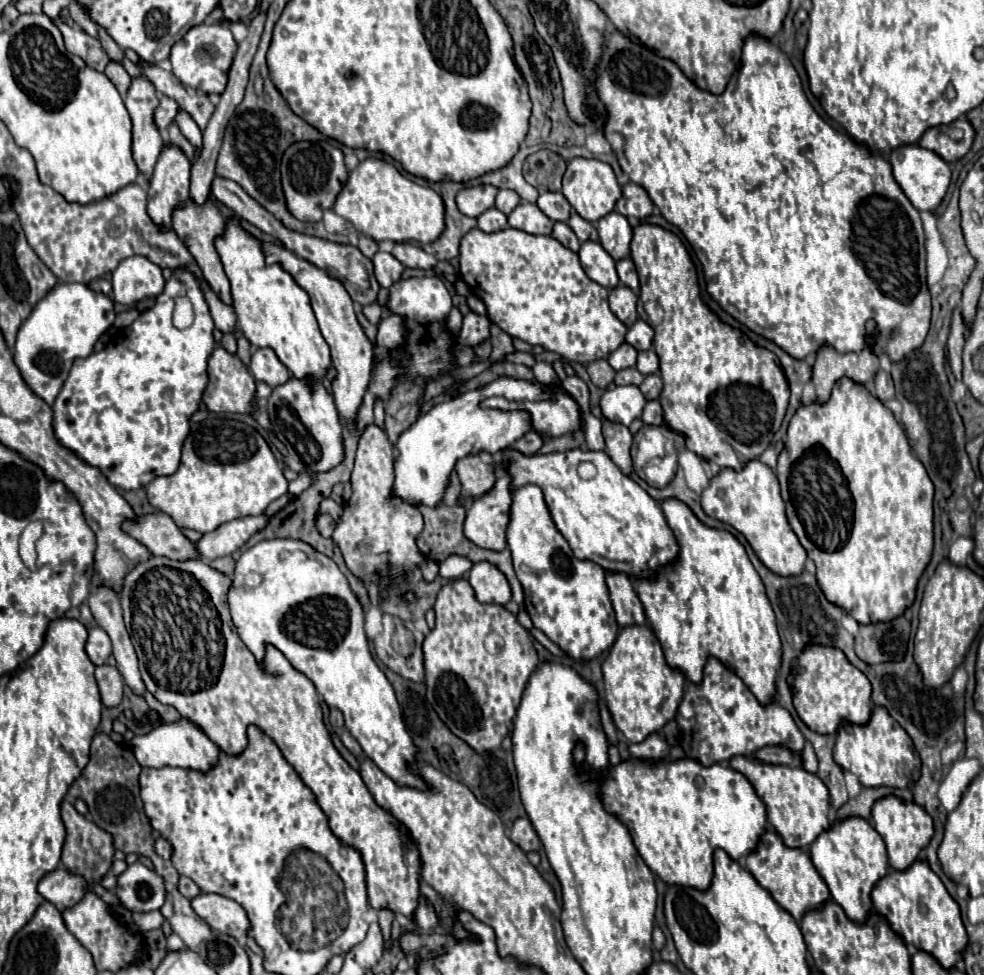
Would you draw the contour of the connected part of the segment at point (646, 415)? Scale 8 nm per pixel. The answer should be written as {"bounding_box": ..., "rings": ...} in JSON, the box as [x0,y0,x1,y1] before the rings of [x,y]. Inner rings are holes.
{"bounding_box":[642,401,664,425],"rings":[[[648,401],[644,411],[642,411],[642,421],[646,425],[664,425],[664,417],[662,417],[662,407],[658,401]]]}

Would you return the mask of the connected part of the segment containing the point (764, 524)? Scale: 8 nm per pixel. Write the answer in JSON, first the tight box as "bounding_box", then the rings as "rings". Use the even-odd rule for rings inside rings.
{"bounding_box":[702,461,806,577],"rings":[[[750,461],[740,473],[732,469],[722,469],[720,475],[710,481],[708,489],[704,489],[702,509],[712,519],[728,523],[736,531],[740,531],[754,549],[754,553],[760,557],[760,561],[768,569],[772,569],[772,573],[780,577],[794,577],[796,573],[804,571],[806,551],[794,535],[792,527],[788,525],[778,479],[774,471],[764,463]]]}

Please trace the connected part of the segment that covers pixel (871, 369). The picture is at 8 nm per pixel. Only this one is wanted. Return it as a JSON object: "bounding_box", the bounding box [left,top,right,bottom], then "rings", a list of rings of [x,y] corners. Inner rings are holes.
{"bounding_box":[812,345,878,405],"rings":[[[824,345],[818,355],[812,369],[812,381],[816,389],[816,403],[822,405],[828,401],[830,391],[834,383],[840,377],[850,377],[858,385],[868,385],[878,373],[878,357],[872,355],[870,349],[864,349],[860,353],[846,353],[840,355],[832,347]]]}

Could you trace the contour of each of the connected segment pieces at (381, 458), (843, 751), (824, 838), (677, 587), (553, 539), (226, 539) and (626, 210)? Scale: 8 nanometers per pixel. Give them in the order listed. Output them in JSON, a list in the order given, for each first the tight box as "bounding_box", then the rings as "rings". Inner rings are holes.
[{"bounding_box":[332,425,424,599],"rings":[[[376,425],[366,427],[356,451],[352,495],[344,503],[342,519],[332,533],[332,541],[340,547],[346,567],[362,583],[374,583],[382,599],[391,591],[412,583],[416,569],[424,561],[424,555],[420,553],[420,549],[416,549],[416,537],[424,529],[422,513],[416,507],[402,503],[400,499],[390,499],[394,481],[392,449],[394,447],[382,429],[378,429]],[[384,579],[390,579],[390,585],[384,587]]]},{"bounding_box":[834,707,920,789],"rings":[[[874,707],[866,725],[844,725],[836,733],[834,761],[842,771],[858,777],[862,787],[896,787],[906,789],[914,783],[910,775],[920,775],[920,757],[906,731],[886,713],[884,707]]]},{"bounding_box":[810,819,888,925],"rings":[[[846,819],[824,831],[812,845],[810,857],[820,877],[826,881],[832,899],[844,909],[846,917],[864,925],[872,909],[872,889],[888,873],[888,855],[882,837],[866,819]]]},{"bounding_box":[634,501,782,705],"rings":[[[662,501],[662,511],[680,545],[678,563],[660,571],[654,581],[634,579],[634,587],[644,605],[646,619],[664,649],[666,663],[672,669],[678,669],[690,683],[700,685],[708,657],[716,657],[744,681],[744,685],[756,695],[760,705],[774,703],[778,697],[776,679],[782,665],[782,645],[774,613],[764,591],[764,583],[752,567],[742,543],[728,531],[710,529],[704,523],[696,521],[696,515],[682,501]]]},{"bounding_box":[506,485,618,661],"rings":[[[538,485],[512,489],[506,541],[512,551],[516,575],[524,587],[526,611],[534,627],[544,631],[548,639],[576,661],[588,661],[606,651],[618,637],[616,615],[612,613],[612,601],[604,581],[606,573],[600,565],[574,557],[568,541],[548,517],[548,507]]]},{"bounding_box":[198,513,270,561],"rings":[[[262,513],[262,515],[256,515],[256,517],[242,517],[242,519],[224,523],[216,531],[206,533],[198,541],[198,551],[202,553],[202,557],[206,561],[232,555],[254,533],[258,533],[260,529],[264,529],[264,525],[268,525],[268,521],[270,521],[270,517]]]},{"bounding_box":[616,183,652,221],"rings":[[[628,183],[622,187],[622,197],[620,203],[616,205],[616,211],[626,215],[626,217],[636,217],[638,221],[644,221],[646,217],[652,215],[652,201],[648,197],[648,193],[636,185],[636,183]]]}]

